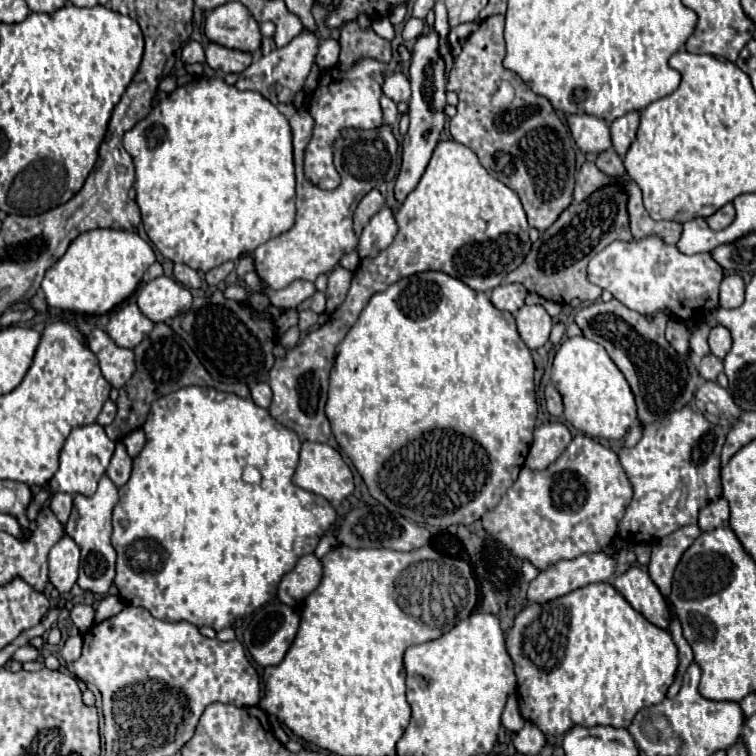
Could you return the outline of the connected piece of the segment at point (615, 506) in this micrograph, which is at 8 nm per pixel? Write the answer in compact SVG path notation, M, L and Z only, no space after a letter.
M578 434L568 444L566 452L546 470L522 468L518 480L508 488L500 504L484 514L482 526L488 534L492 534L506 548L510 548L518 558L532 562L538 570L544 570L558 560L568 560L586 552L604 550L616 536L618 522L624 516L630 500L632 486L628 486L628 476L624 474L618 456L590 436Z

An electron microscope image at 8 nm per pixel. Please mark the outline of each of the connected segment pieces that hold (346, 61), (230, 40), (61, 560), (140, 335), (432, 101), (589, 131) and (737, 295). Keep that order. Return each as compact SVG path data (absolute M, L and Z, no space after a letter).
M356 20L346 22L340 34L340 68L346 70L360 56L370 56L380 62L392 60L392 44L380 38L372 28L360 28Z
M228 2L212 10L212 14L206 18L204 34L208 40L220 46L248 54L258 52L262 46L260 24L240 2Z
M62 536L60 542L50 550L48 556L50 566L50 582L56 586L60 594L70 592L70 588L78 580L78 566L80 566L80 548L68 536Z
M132 298L110 314L110 320L106 324L106 334L120 348L136 348L152 332L152 328L154 322L150 322L140 312L136 300Z
M434 32L418 36L410 60L410 84L412 84L412 100L410 100L410 128L402 140L402 168L396 180L396 198L404 200L418 184L424 174L432 152L440 140L440 132L446 122L446 62L438 50L438 36Z
M572 114L568 116L568 126L572 132L572 138L576 146L582 152L604 152L612 148L612 138L610 138L610 128L602 118L590 116L590 114Z
M728 274L720 284L720 306L738 308L744 302L744 280L738 274Z

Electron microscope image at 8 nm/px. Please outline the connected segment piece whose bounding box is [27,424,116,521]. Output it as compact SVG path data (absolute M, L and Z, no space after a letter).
M90 424L90 426L74 428L70 432L70 436L66 438L64 446L62 446L62 452L60 452L60 468L52 476L52 480L48 482L48 490L42 489L36 494L27 508L27 518L29 521L36 519L42 506L41 502L45 502L55 492L92 496L96 492L96 486L98 486L100 476L106 472L106 468L110 464L110 458L114 454L114 448L116 448L116 444L106 436L106 432L104 432L104 428L100 424Z

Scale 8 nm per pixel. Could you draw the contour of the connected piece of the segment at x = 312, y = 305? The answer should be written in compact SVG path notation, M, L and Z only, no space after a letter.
M316 292L312 298L304 300L304 302L296 308L296 312L300 312L300 310L314 310L316 314L322 314L322 312L324 312L324 304L326 304L324 294L322 294L322 292Z

